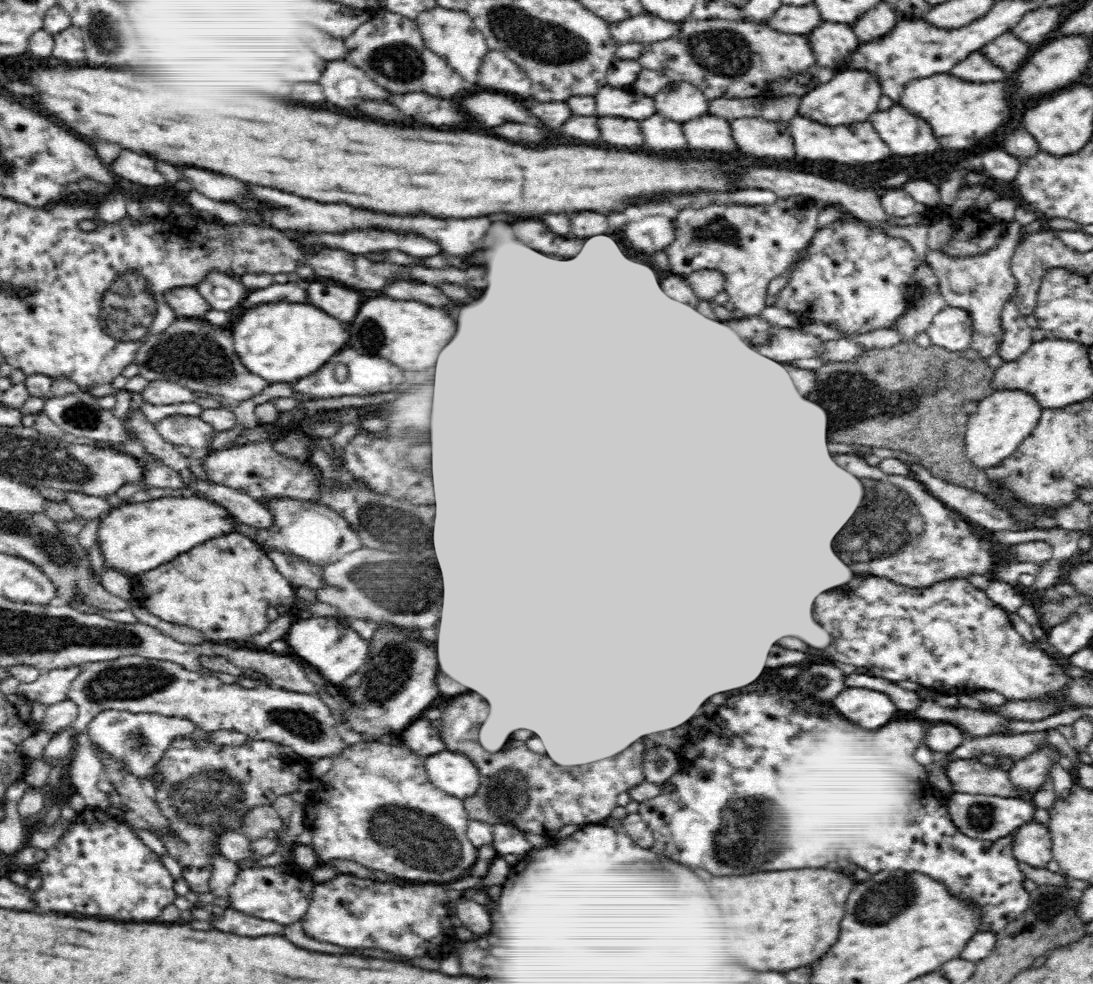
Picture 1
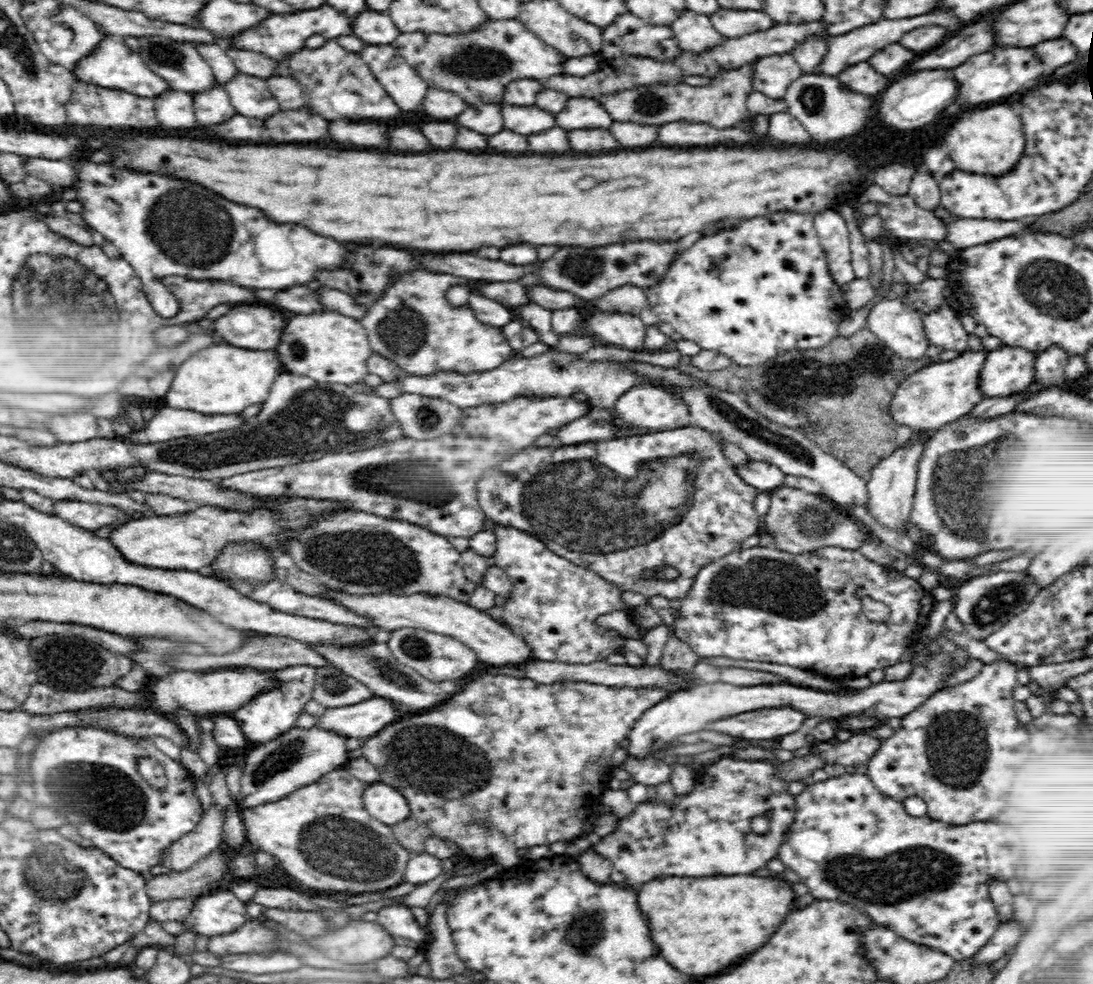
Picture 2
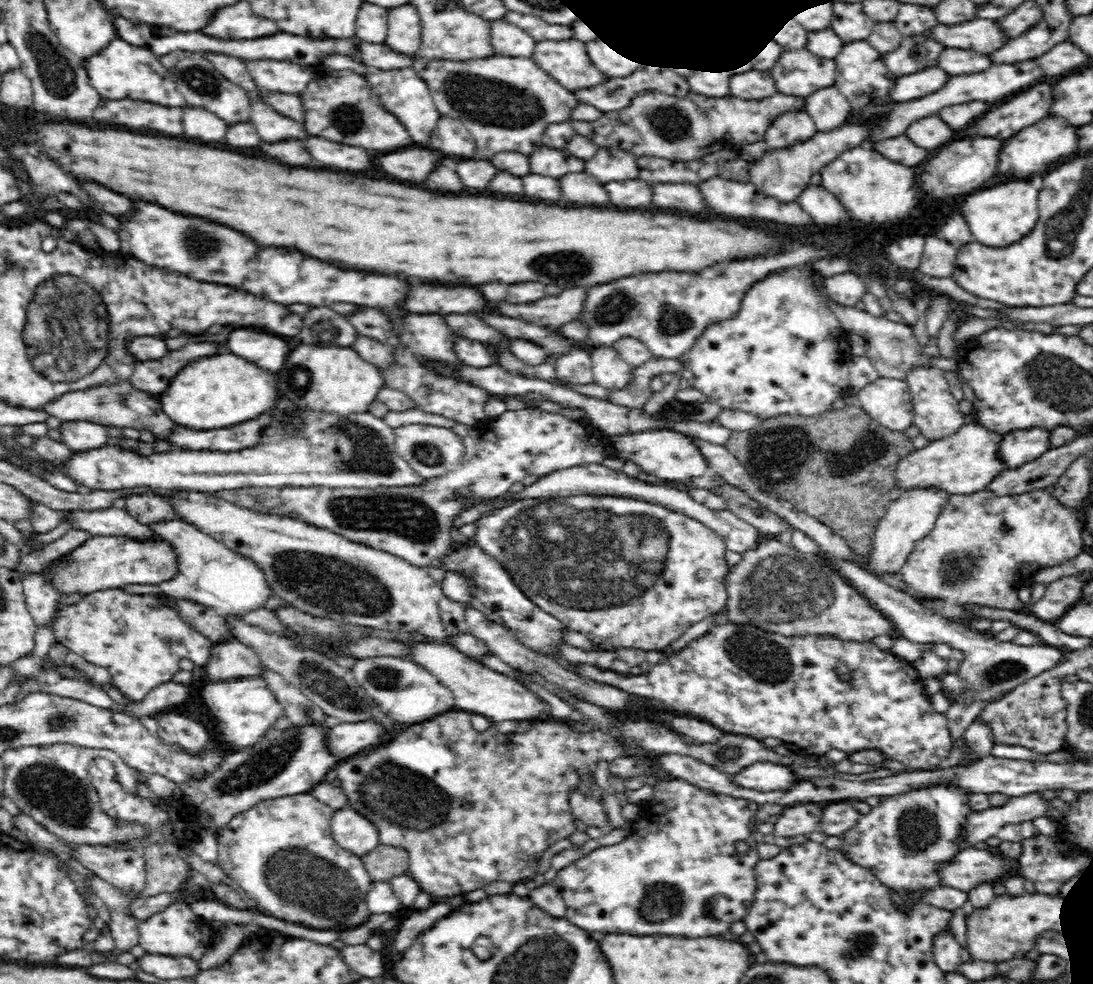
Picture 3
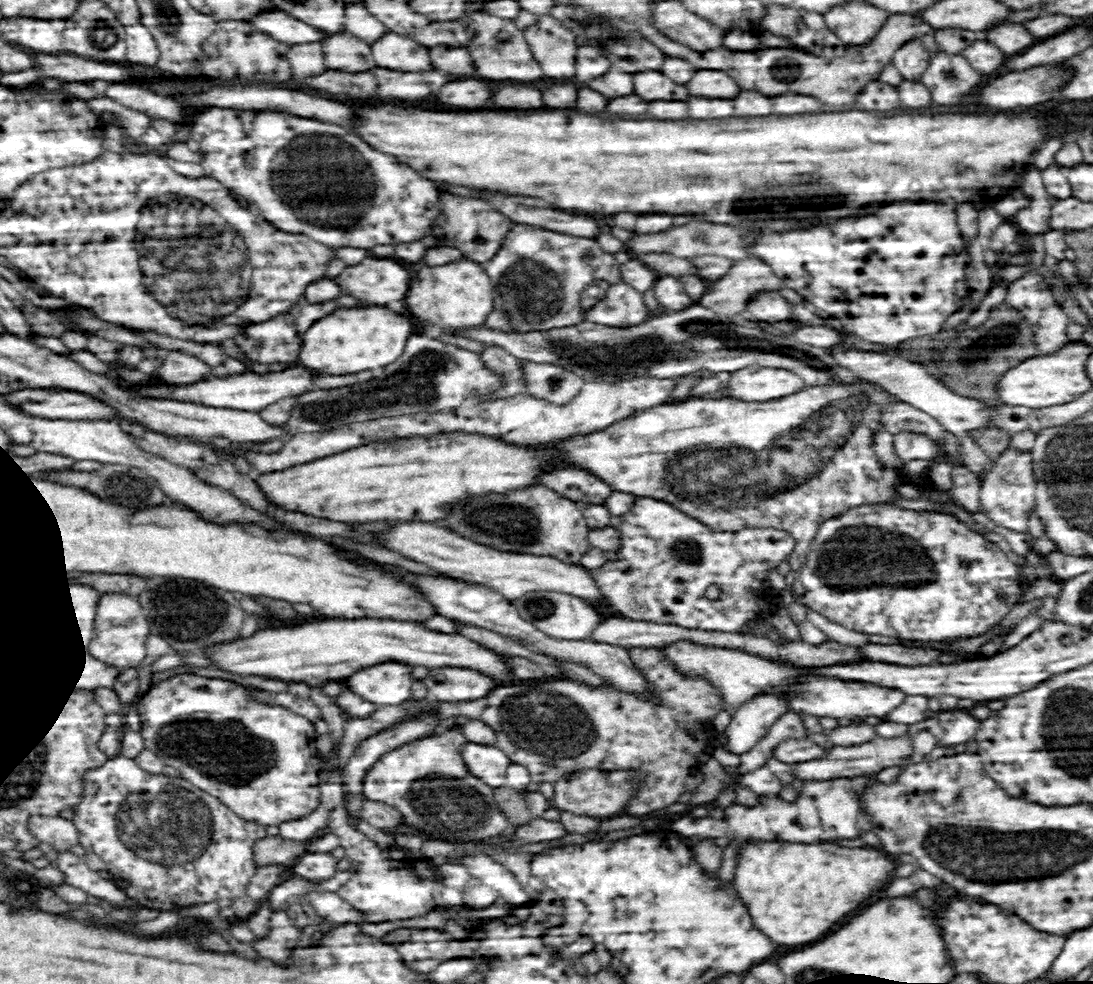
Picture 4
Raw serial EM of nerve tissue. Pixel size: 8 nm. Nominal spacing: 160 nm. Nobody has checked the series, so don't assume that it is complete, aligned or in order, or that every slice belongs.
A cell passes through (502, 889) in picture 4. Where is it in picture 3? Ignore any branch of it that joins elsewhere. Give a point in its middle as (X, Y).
(368, 964)

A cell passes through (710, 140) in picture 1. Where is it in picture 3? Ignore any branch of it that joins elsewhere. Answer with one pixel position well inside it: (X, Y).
(634, 194)

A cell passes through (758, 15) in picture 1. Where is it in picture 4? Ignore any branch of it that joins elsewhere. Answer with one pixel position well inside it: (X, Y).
(855, 24)

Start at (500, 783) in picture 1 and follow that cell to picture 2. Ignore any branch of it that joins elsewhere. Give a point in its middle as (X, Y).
(413, 835)

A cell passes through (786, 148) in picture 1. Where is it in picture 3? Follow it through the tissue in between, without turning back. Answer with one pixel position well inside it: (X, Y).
(675, 197)

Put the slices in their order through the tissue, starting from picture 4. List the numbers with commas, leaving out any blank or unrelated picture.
4, 2, 3, 1

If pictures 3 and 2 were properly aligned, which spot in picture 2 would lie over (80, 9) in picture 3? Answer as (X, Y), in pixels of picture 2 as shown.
(52, 8)

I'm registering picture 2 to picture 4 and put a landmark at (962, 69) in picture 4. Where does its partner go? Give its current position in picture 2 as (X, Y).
(821, 92)

